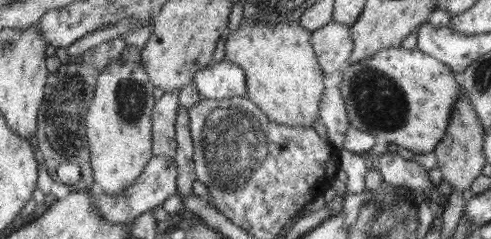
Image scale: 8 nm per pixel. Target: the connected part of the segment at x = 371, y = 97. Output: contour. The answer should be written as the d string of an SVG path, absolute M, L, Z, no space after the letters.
M405 47L380 49L370 58L364 58L356 64L346 66L342 72L340 92L348 113L349 123L372 134L377 142L394 143L406 153L411 150L415 154L432 152L441 141L449 123L449 116L462 87L457 74L446 64L424 54L424 51L406 49Z

